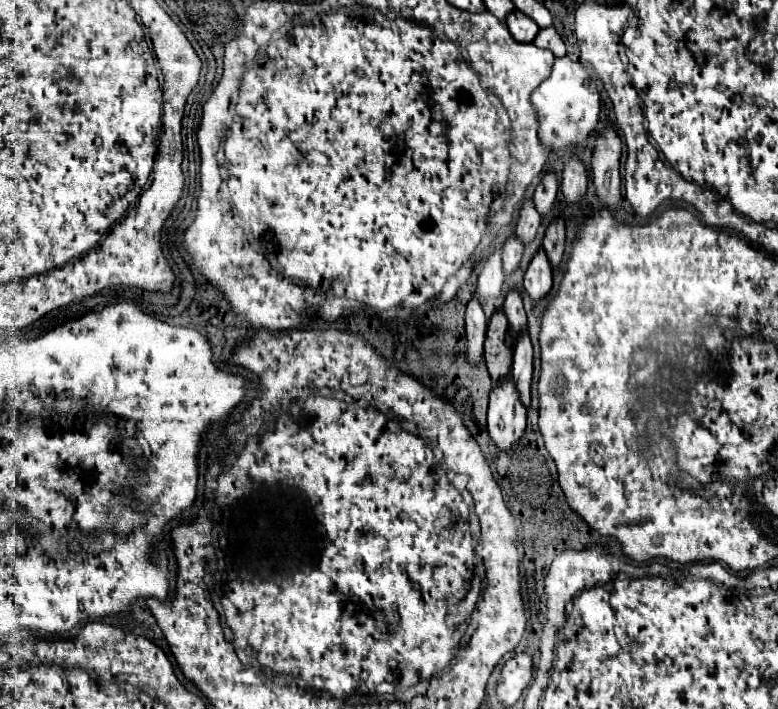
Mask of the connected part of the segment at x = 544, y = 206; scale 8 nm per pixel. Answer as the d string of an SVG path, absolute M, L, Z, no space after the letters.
M545 173L543 179L539 181L539 185L535 189L535 195L533 195L533 201L535 201L537 211L541 215L547 215L551 211L551 205L557 197L557 187L559 187L559 181L557 181L555 173Z

